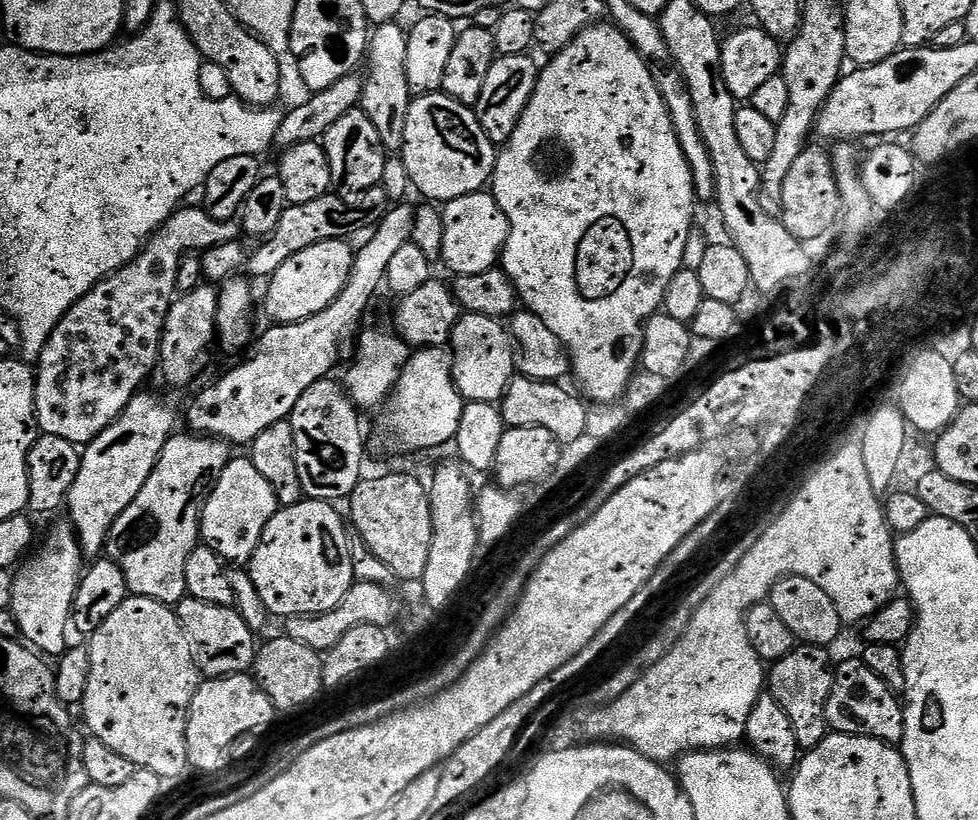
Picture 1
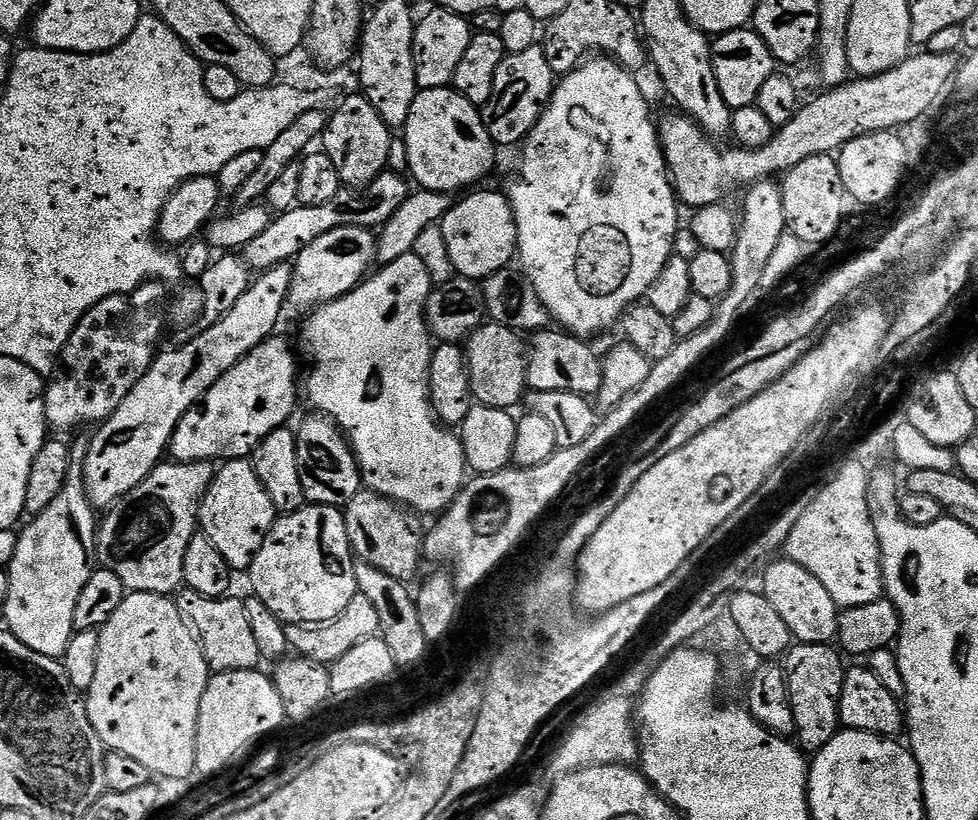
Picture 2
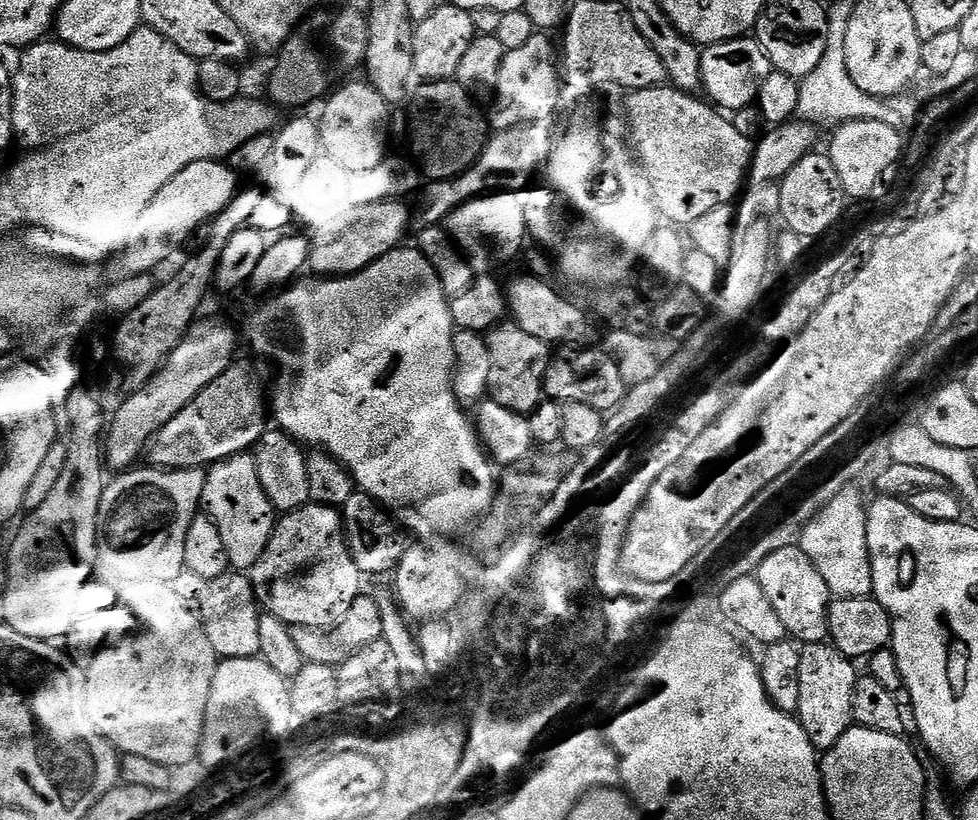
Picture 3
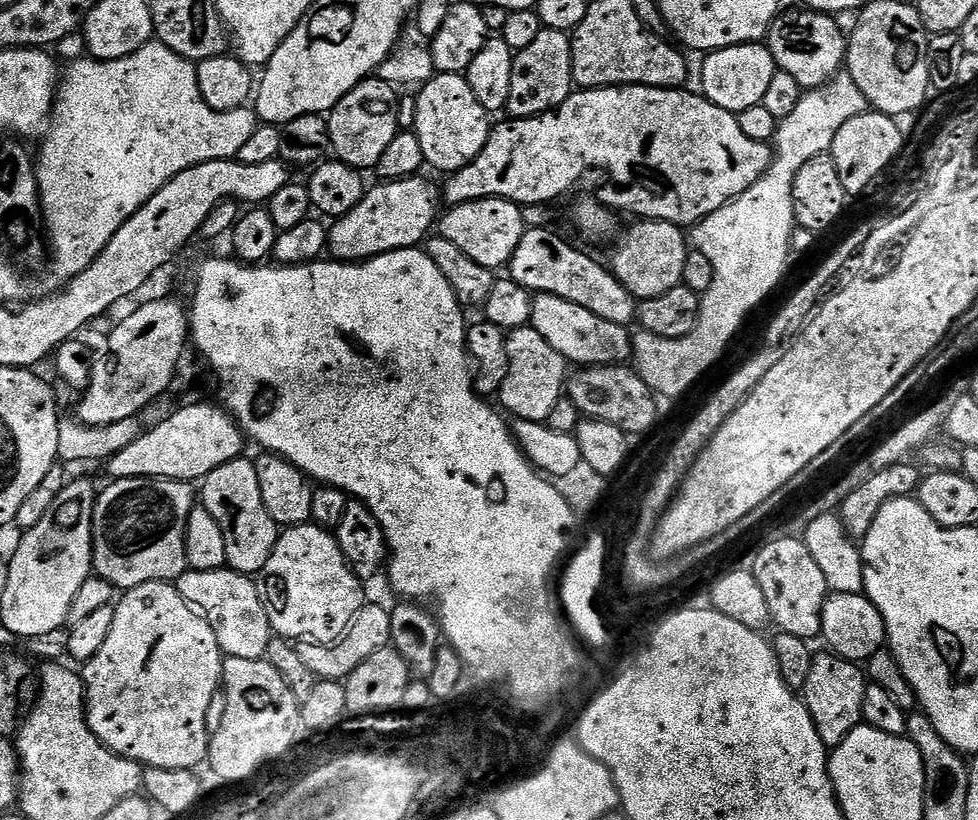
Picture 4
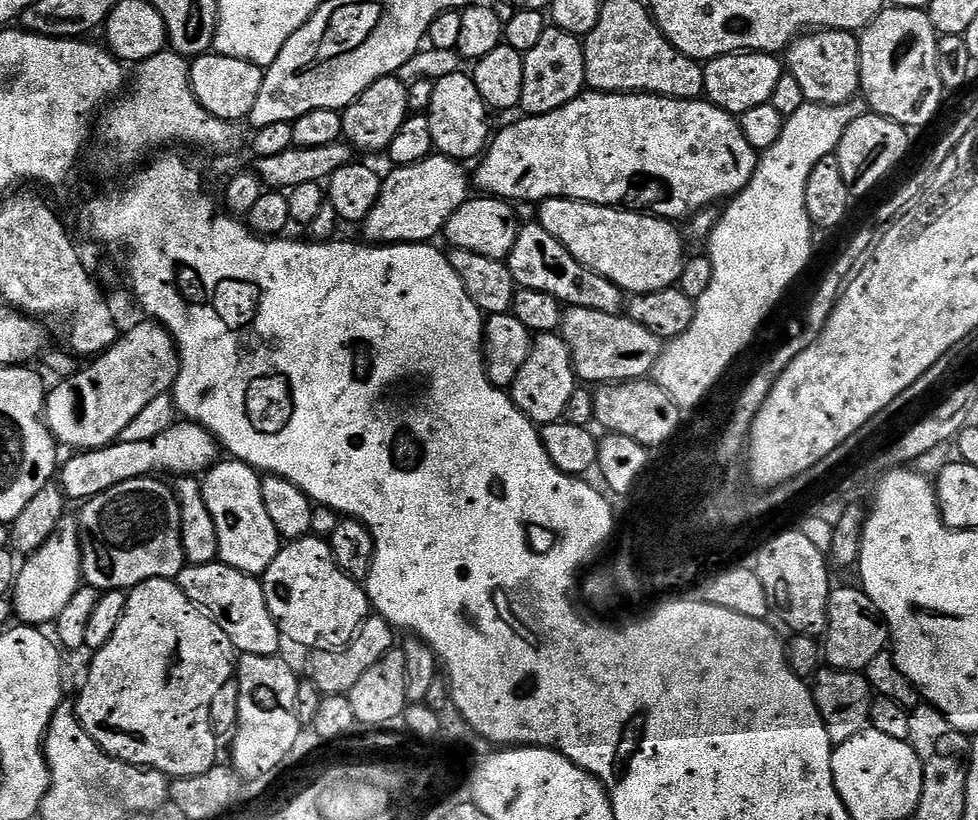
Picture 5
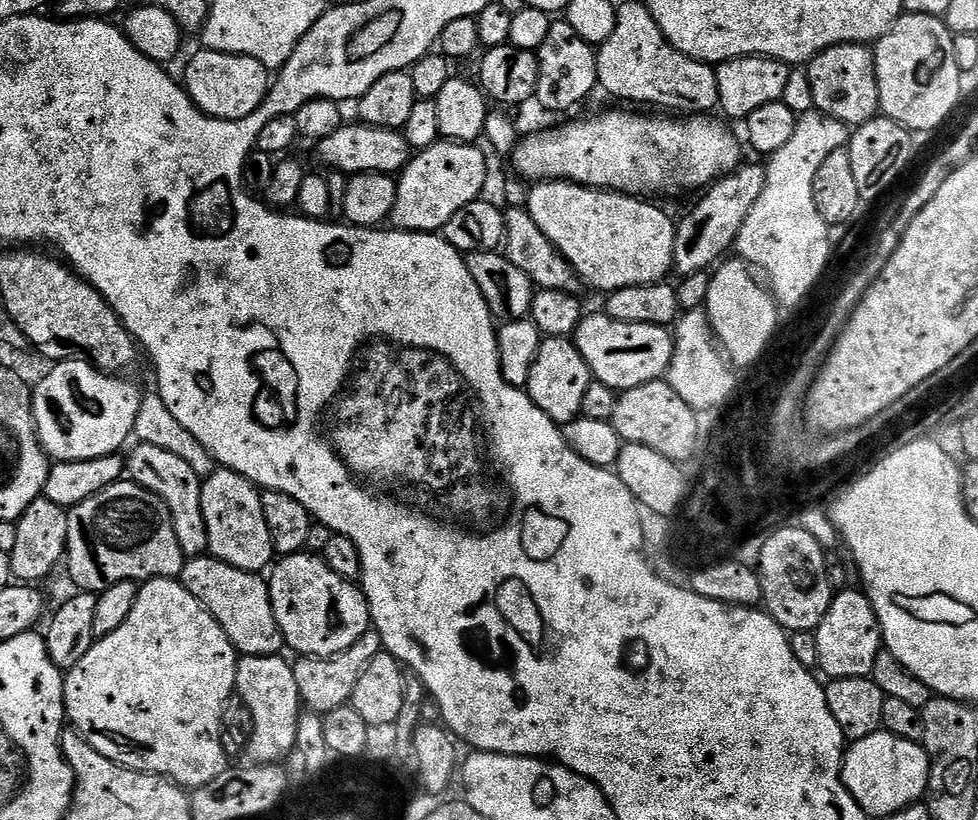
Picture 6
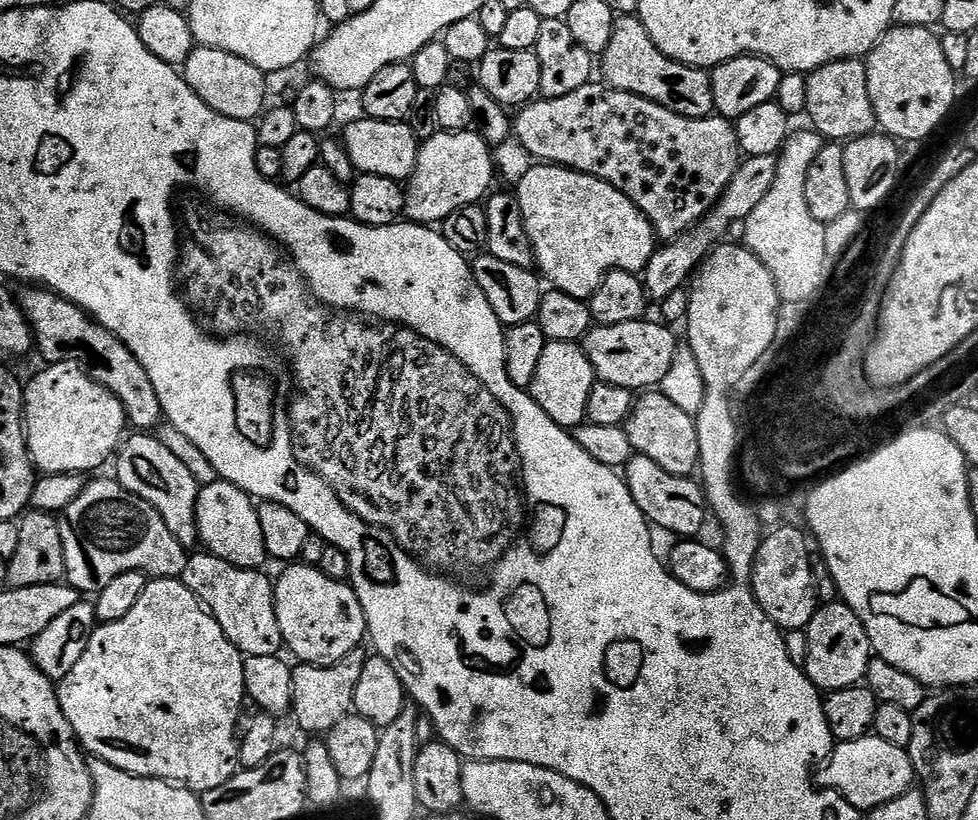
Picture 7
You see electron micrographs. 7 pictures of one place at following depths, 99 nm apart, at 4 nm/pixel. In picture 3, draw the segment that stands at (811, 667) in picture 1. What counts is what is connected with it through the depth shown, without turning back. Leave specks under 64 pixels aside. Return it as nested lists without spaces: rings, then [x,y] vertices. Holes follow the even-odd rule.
[[[831,643],[805,644],[800,649],[799,697],[795,715],[817,753],[829,752],[834,742],[838,742],[838,738],[842,738],[842,734],[846,734],[846,730],[853,727],[854,686],[858,679],[856,668],[857,665],[833,648]]]

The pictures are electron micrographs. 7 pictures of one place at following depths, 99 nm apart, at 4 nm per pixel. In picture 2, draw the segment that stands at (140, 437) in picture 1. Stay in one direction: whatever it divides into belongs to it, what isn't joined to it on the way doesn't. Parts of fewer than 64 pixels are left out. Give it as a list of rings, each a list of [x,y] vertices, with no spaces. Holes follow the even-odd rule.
[[[279,264],[266,272],[261,272],[249,283],[246,294],[238,298],[238,302],[227,312],[206,334],[198,334],[198,338],[185,340],[179,346],[172,348],[169,352],[161,351],[153,360],[150,370],[126,394],[122,406],[110,414],[110,418],[104,421],[95,429],[96,437],[92,436],[88,441],[88,453],[84,460],[85,486],[89,498],[97,509],[108,508],[112,503],[123,501],[131,493],[133,488],[137,488],[150,473],[158,467],[165,459],[172,443],[172,435],[178,426],[180,419],[190,410],[199,400],[204,399],[204,395],[250,350],[254,350],[269,336],[277,331],[276,323],[280,320],[280,315],[284,312],[284,303],[289,303],[290,297],[288,291],[292,285],[292,264]]]

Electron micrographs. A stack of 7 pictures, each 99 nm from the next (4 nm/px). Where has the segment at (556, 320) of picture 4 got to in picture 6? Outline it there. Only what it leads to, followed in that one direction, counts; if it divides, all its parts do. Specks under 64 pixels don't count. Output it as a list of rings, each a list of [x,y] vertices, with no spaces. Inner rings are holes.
[[[585,315],[576,327],[574,345],[580,352],[595,383],[610,386],[617,393],[661,379],[672,357],[673,333],[659,324],[618,322],[606,315]]]

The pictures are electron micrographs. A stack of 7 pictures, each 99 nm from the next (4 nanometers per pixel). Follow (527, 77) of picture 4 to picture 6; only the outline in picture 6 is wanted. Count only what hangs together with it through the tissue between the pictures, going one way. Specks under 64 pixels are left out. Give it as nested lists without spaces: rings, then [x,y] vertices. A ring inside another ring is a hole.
[[[557,19],[546,34],[546,42],[537,48],[536,62],[538,78],[535,103],[540,103],[548,112],[568,112],[576,108],[592,91],[597,91],[596,54],[597,49],[591,44],[582,42],[574,30],[570,30],[567,20]]]

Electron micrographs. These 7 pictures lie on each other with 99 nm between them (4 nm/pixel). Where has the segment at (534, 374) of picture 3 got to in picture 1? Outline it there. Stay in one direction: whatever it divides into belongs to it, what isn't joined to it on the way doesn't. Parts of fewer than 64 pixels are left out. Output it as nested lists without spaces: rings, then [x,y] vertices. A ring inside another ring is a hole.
[[[469,312],[461,315],[454,326],[450,351],[452,354],[452,383],[468,402],[496,404],[503,400],[512,377],[518,372],[518,349],[511,331],[494,316]]]

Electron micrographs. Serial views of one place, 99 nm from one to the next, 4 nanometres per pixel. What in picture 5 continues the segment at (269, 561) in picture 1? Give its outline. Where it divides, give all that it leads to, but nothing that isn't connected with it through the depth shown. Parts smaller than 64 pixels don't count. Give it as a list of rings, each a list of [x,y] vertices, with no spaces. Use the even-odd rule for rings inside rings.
[[[318,536],[287,541],[264,572],[262,583],[266,606],[280,627],[281,637],[307,650],[343,648],[370,614],[367,591],[337,566],[331,543]]]

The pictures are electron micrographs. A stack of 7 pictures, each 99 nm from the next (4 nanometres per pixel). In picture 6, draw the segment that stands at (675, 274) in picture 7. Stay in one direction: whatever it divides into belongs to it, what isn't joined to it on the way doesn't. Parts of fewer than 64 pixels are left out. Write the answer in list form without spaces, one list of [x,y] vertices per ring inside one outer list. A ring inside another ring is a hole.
[[[747,164],[717,180],[701,195],[705,196],[678,220],[672,254],[677,277],[693,276],[695,272],[711,269],[725,255],[723,252],[733,247],[736,234],[764,184],[764,168],[761,165]]]

